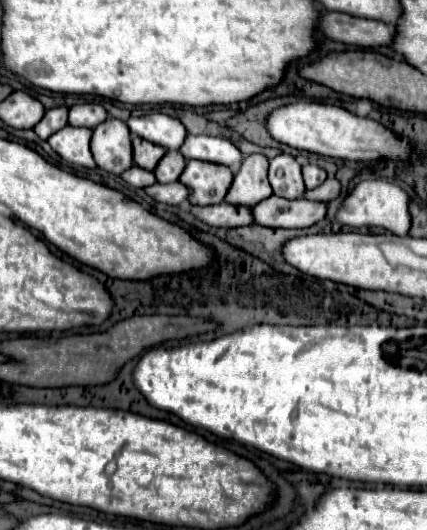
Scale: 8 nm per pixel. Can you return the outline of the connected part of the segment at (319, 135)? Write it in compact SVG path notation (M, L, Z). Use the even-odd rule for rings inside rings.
M298 101L276 107L266 119L266 129L270 137L278 143L336 159L350 159L350 161L374 161L380 157L406 159L410 153L408 145L380 123L368 117L358 117L336 105Z

